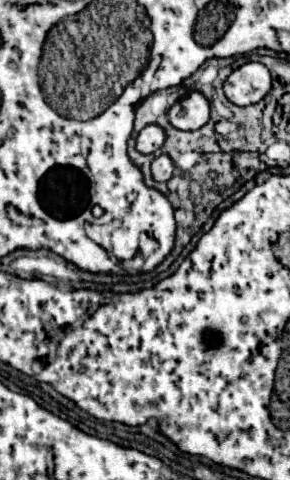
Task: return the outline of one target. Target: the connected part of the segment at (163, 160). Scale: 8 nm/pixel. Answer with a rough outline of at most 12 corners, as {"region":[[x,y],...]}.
{"region":[[161,154],[151,164],[155,182],[167,182],[173,176],[173,162]]}

